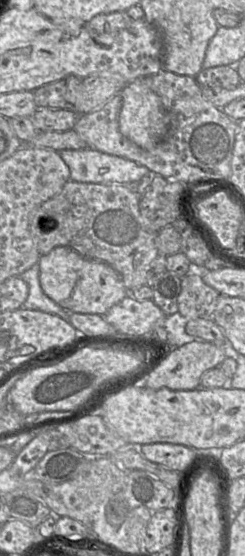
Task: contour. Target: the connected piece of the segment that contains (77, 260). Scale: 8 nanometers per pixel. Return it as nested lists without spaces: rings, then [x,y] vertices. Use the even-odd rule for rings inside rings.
[[[70,247],[53,248],[48,254],[40,256],[38,264],[43,292],[72,313],[104,315],[128,295],[121,276],[110,265],[84,258]]]

